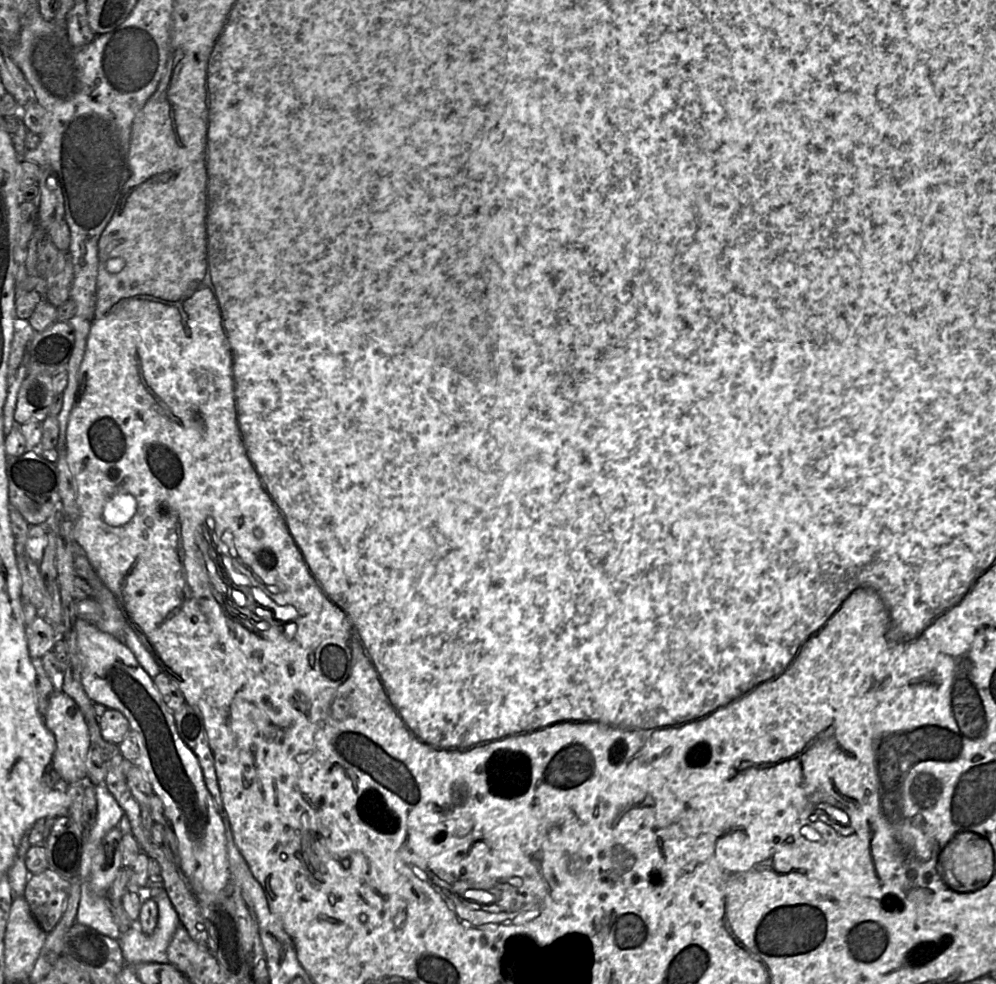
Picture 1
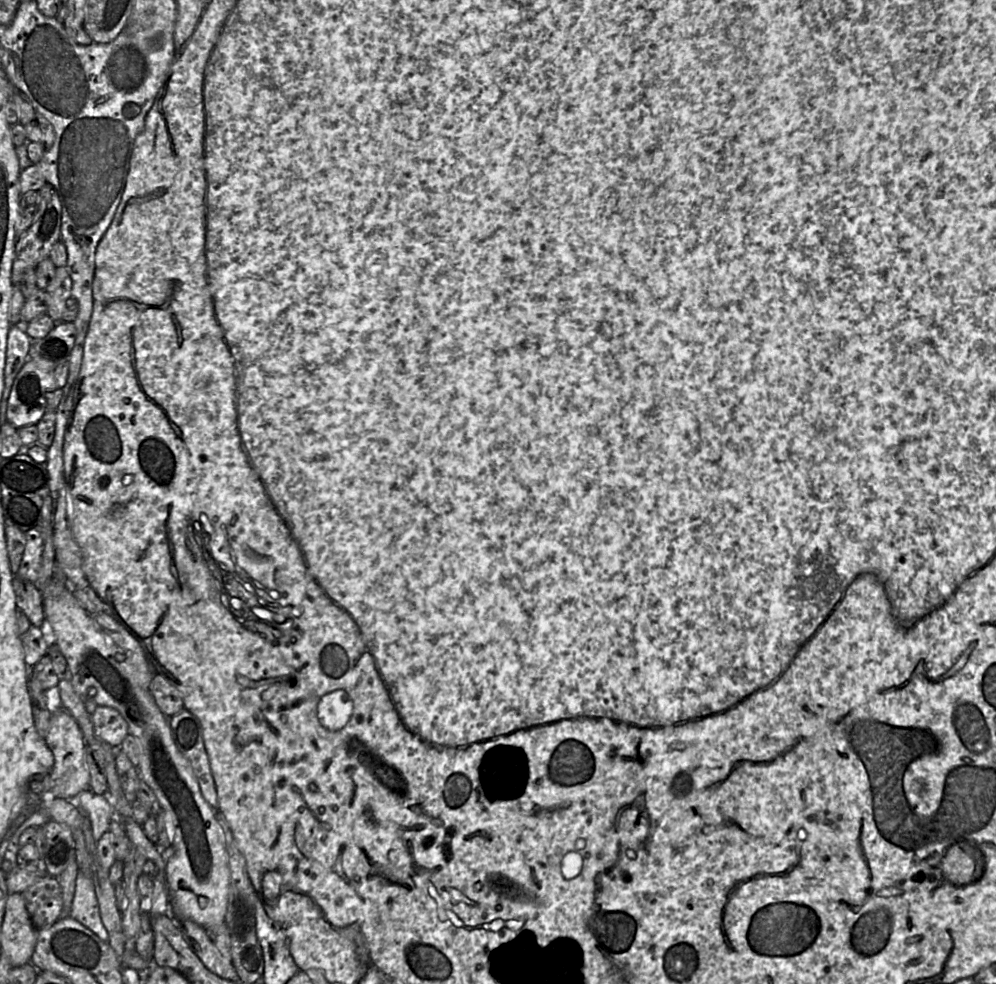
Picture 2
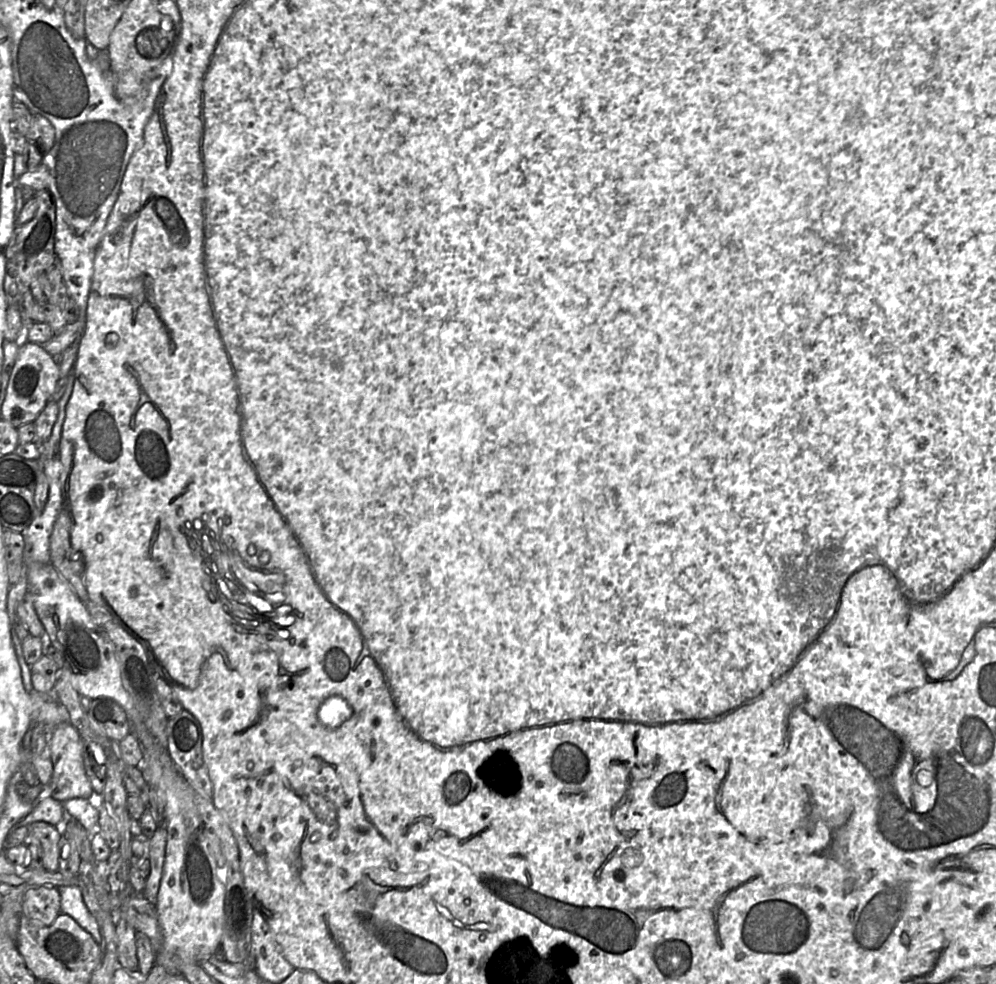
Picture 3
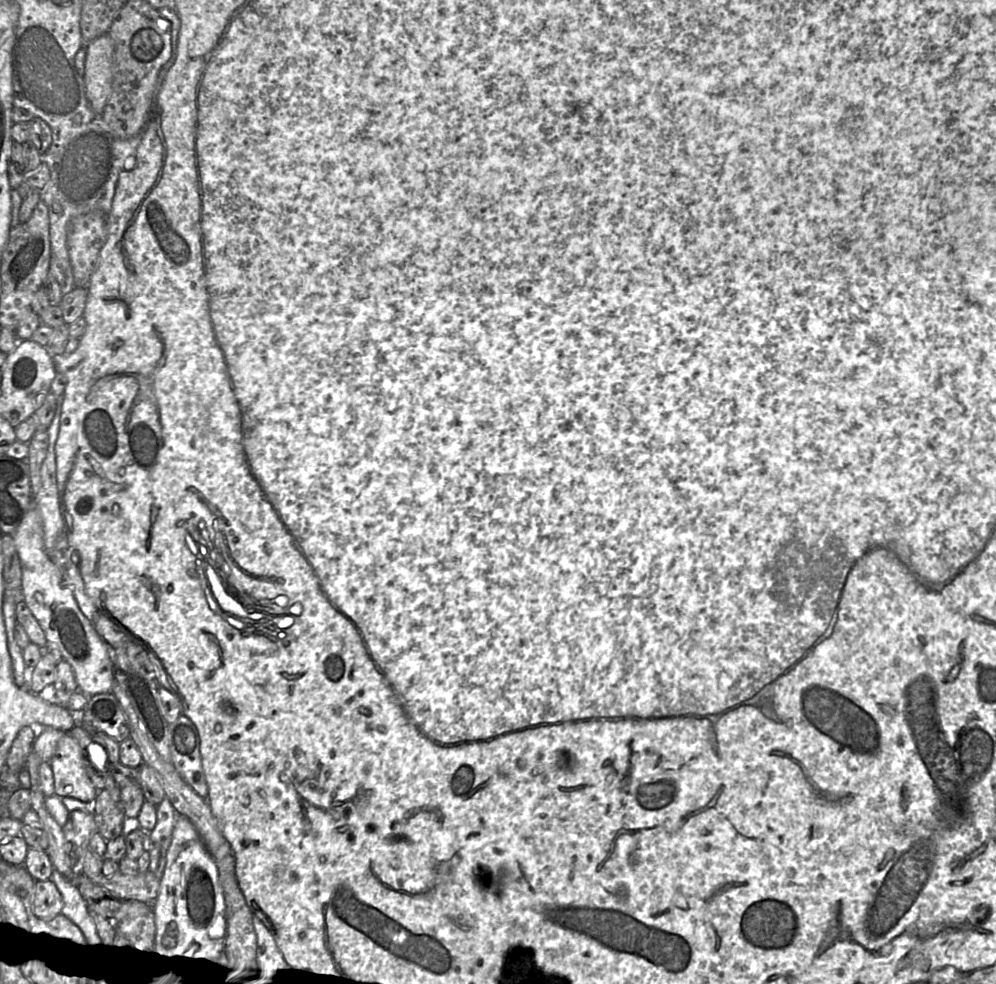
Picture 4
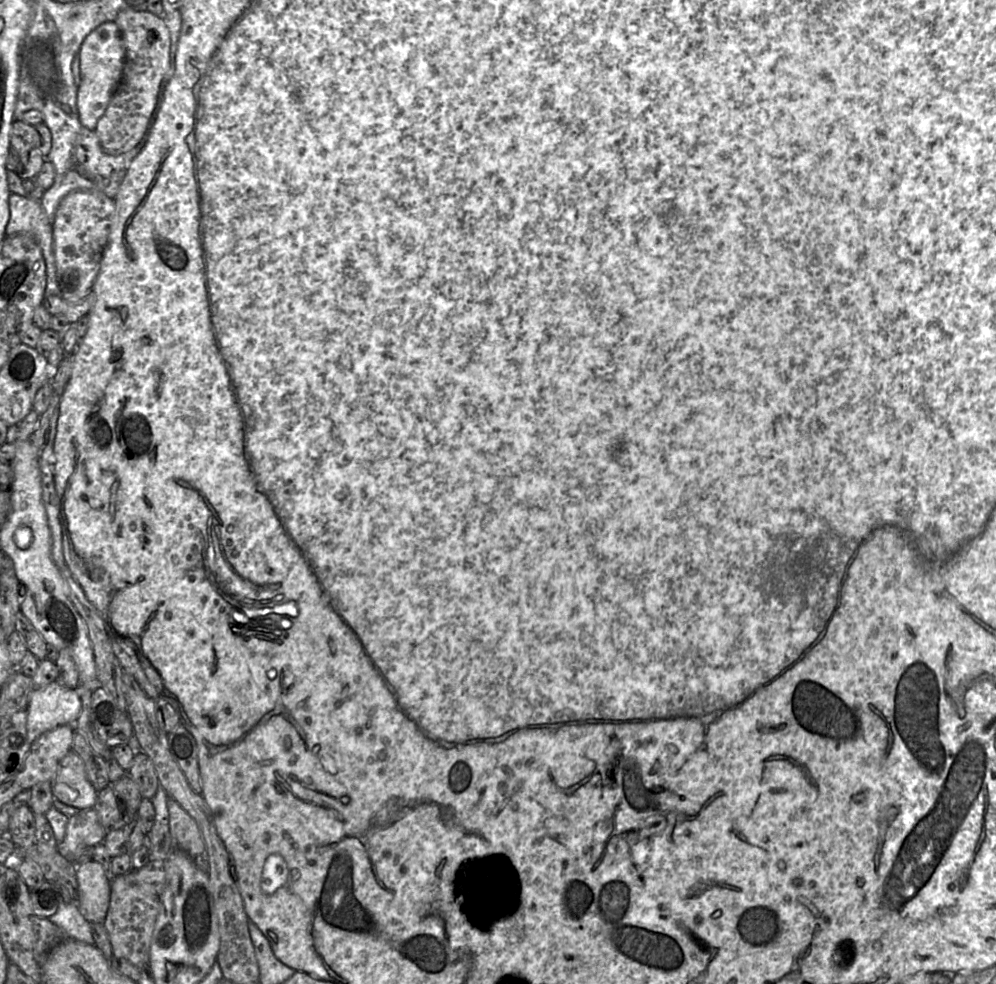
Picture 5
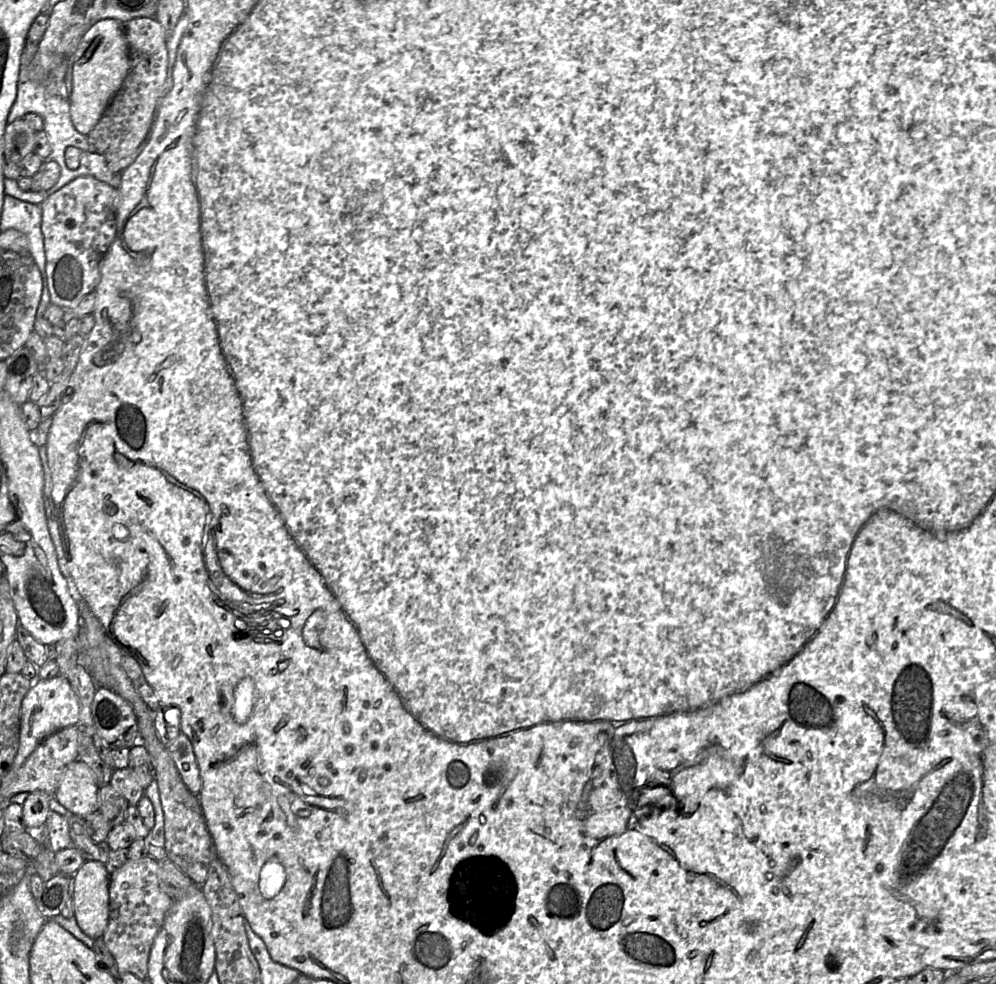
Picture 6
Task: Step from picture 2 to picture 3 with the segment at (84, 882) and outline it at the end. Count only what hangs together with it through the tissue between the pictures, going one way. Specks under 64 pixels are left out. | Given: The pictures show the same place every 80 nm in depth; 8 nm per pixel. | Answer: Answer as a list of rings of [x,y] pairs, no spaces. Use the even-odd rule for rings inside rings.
[[[80,886],[57,887],[61,899],[61,913],[72,917],[100,945],[103,937],[96,917],[88,910]]]

